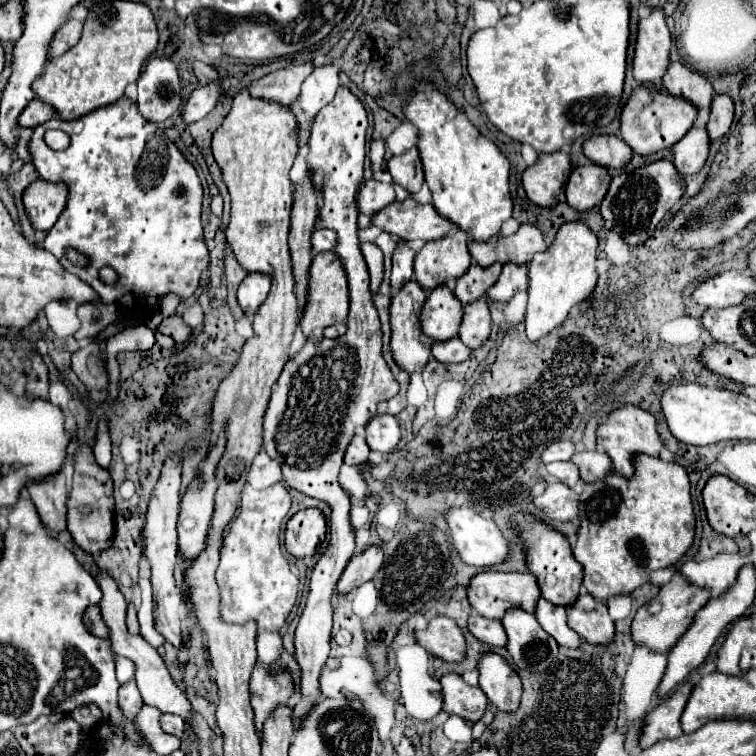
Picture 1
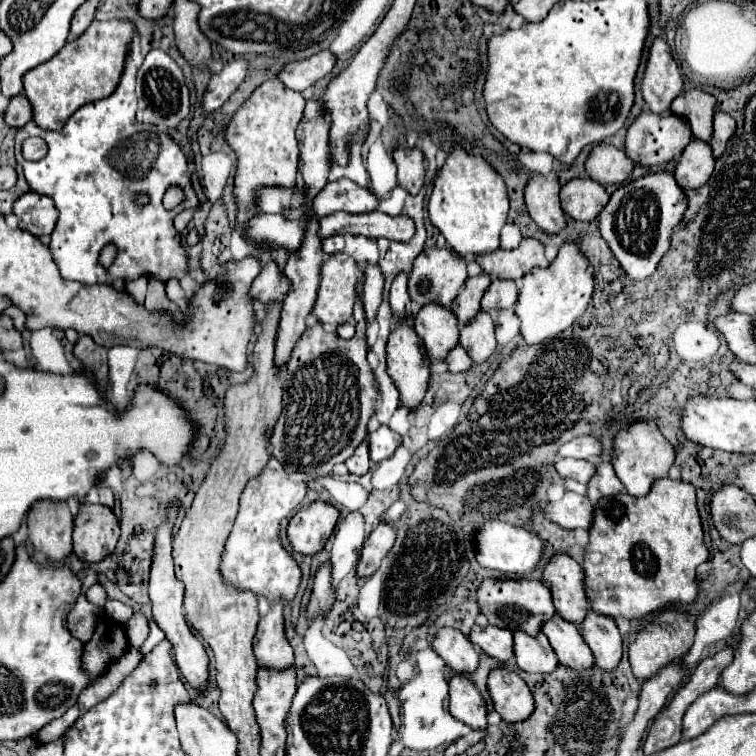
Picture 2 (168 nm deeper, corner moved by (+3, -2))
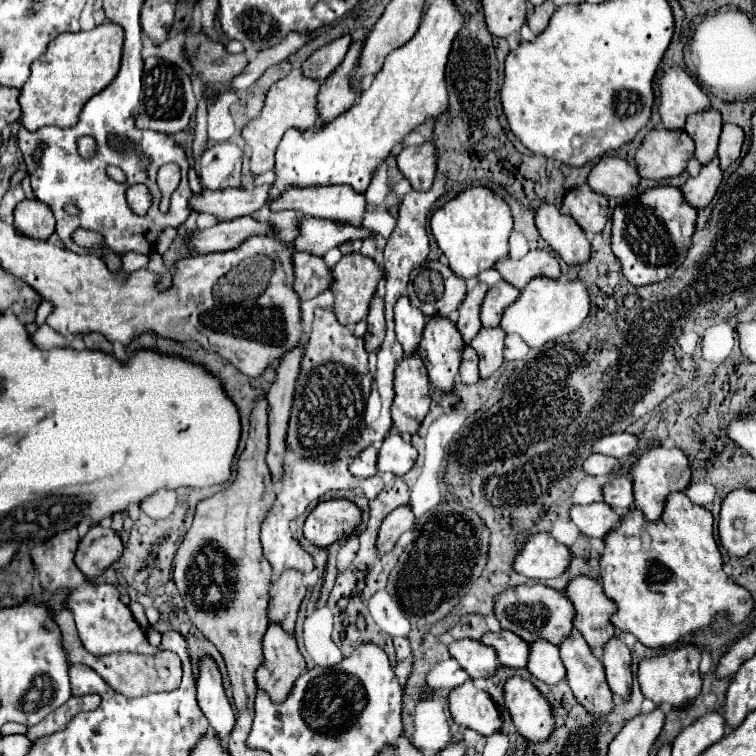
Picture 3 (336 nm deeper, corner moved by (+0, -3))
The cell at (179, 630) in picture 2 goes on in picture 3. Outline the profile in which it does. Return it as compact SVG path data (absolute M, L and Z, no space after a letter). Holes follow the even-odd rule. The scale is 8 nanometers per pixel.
M204 655L198 665L196 693L198 693L198 705L200 705L202 713L206 715L210 729L226 743L236 717L226 699L218 665L208 655Z

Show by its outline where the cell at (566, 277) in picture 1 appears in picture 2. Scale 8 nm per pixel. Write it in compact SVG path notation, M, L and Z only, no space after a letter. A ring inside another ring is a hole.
M571 242L563 244L559 248L555 262L549 268L533 268L529 274L523 276L523 288L519 290L519 298L515 304L515 314L521 320L521 336L525 338L527 344L539 344L545 338L557 336L565 328L573 326L573 322L587 310L591 294L593 294L593 274L589 272L587 258L581 254L581 250L577 250L575 244Z

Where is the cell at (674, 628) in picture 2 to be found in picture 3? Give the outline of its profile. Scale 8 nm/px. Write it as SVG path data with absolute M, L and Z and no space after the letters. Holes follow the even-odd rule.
M678 645L660 653L656 657L646 657L638 665L638 683L646 699L652 699L656 705L670 703L672 707L682 707L690 703L702 687L702 679L698 673L702 649L698 645Z

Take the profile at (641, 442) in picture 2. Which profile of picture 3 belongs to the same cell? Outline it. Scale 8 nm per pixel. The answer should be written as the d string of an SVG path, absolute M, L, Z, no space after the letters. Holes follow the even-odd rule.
M652 443L630 467L630 477L634 485L634 505L646 515L646 519L656 521L664 509L666 495L672 491L684 491L690 483L690 467L686 455L678 447L666 447L662 443Z

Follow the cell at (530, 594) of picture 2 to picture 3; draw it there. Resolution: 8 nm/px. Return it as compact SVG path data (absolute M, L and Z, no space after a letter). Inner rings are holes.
M536 583L536 585L518 585L498 593L494 599L494 615L500 621L502 629L520 635L522 639L526 639L526 643L544 639L552 645L560 645L560 641L572 633L574 609L564 593L546 587L542 583Z

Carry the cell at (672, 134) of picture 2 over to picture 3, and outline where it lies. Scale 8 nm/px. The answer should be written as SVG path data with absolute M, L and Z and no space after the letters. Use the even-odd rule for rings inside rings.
M652 129L636 151L638 173L646 179L680 175L694 155L692 137L686 131Z

